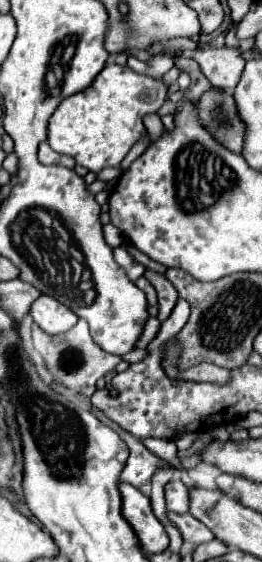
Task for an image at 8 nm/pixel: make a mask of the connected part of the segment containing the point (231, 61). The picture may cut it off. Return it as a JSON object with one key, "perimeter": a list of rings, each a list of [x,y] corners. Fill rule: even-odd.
{"perimeter":[[[209,48],[209,50],[195,50],[193,58],[199,62],[203,74],[211,82],[213,88],[233,90],[239,82],[243,72],[245,60],[241,58],[239,48]]]}

